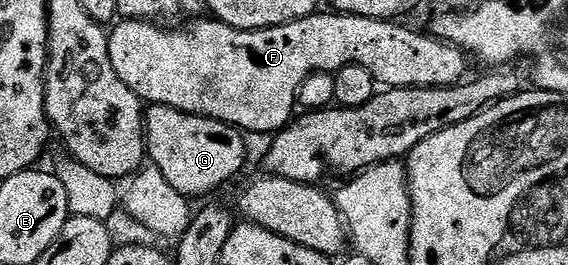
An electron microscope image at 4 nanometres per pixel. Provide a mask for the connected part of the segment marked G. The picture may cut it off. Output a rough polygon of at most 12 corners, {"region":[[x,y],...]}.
{"region":[[152,105],[146,155],[187,197],[244,167],[231,122]]}

